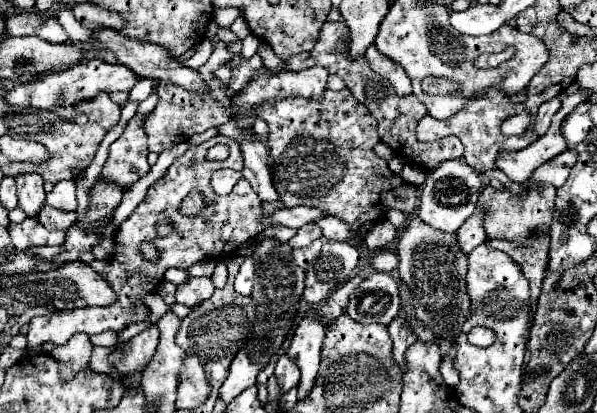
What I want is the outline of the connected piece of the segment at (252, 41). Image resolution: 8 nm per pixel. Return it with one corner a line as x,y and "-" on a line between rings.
249,34
247,38
243,38
243,50
241,50
241,54
243,54
245,58
251,58
251,56
257,52
259,44
261,44
261,40
259,40
257,36

